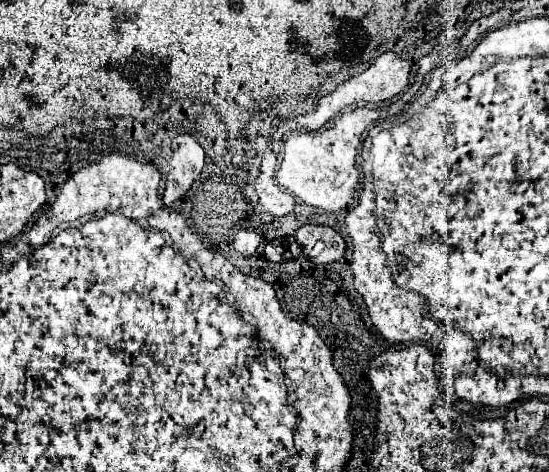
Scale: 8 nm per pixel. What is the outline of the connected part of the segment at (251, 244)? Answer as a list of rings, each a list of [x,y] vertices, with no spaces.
[[[240,230],[234,238],[234,248],[242,254],[242,256],[252,256],[256,252],[256,248],[260,246],[260,236],[252,230]]]

